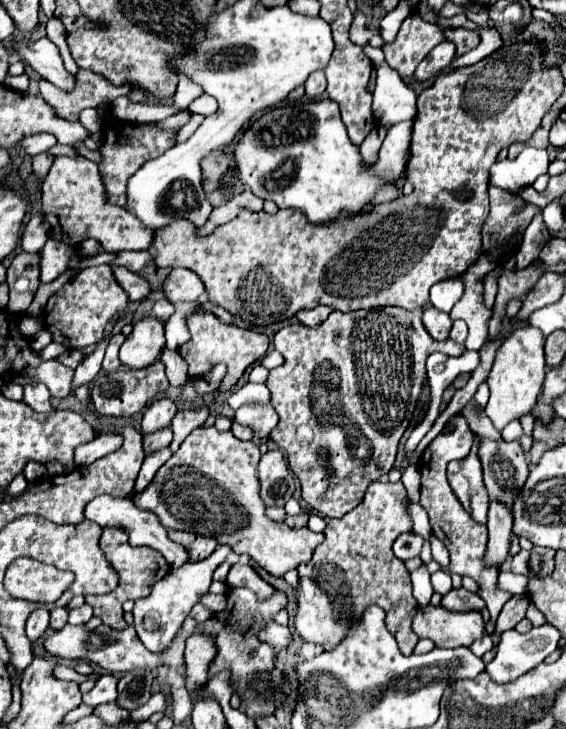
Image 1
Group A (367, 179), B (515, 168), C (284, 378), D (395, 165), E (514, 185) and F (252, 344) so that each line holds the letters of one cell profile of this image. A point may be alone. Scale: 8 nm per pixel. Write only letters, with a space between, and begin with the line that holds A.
A D
B E
C
F

